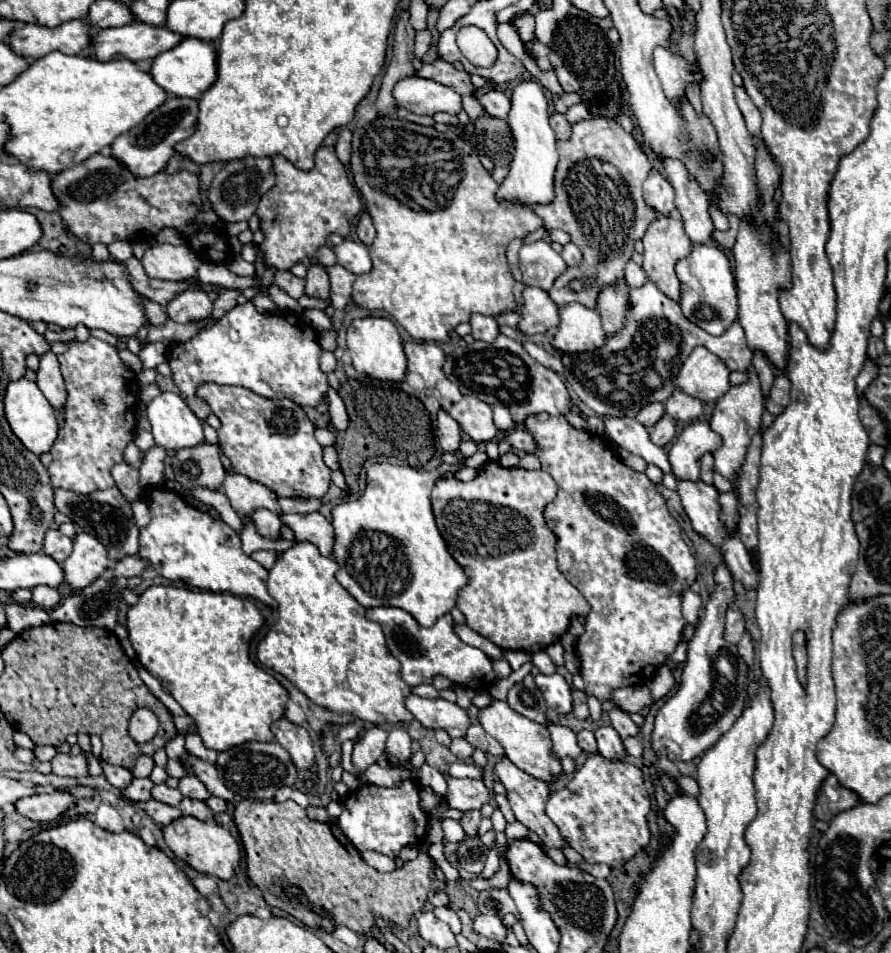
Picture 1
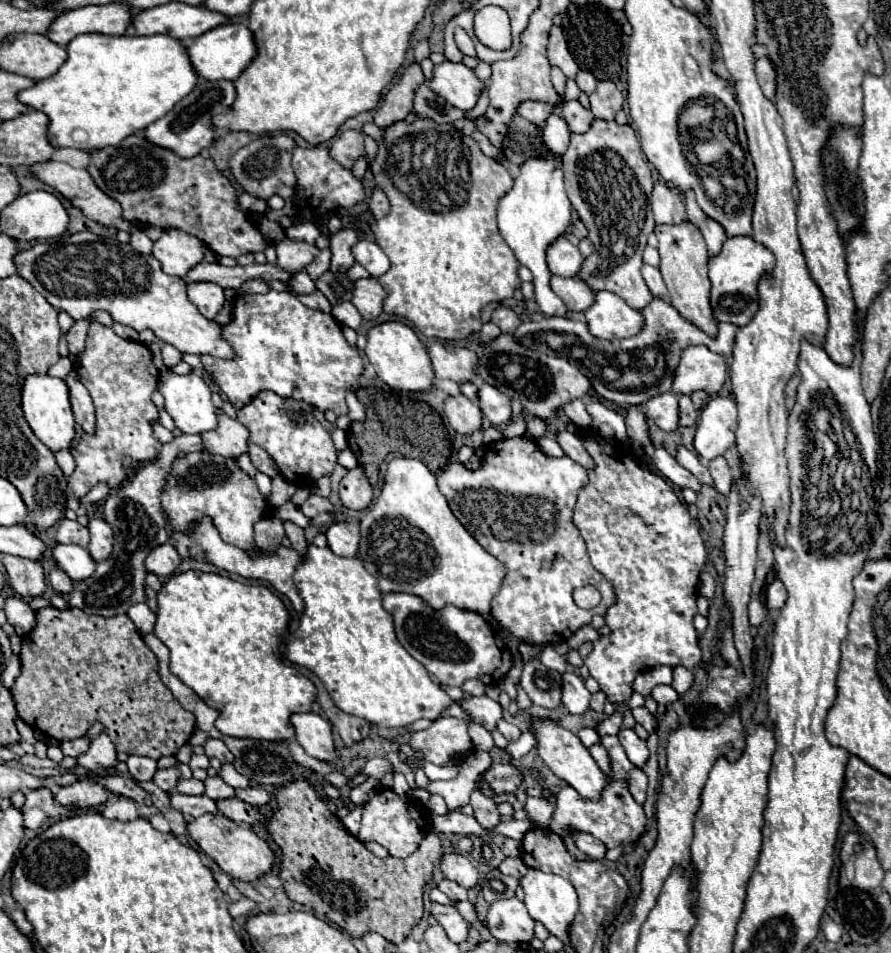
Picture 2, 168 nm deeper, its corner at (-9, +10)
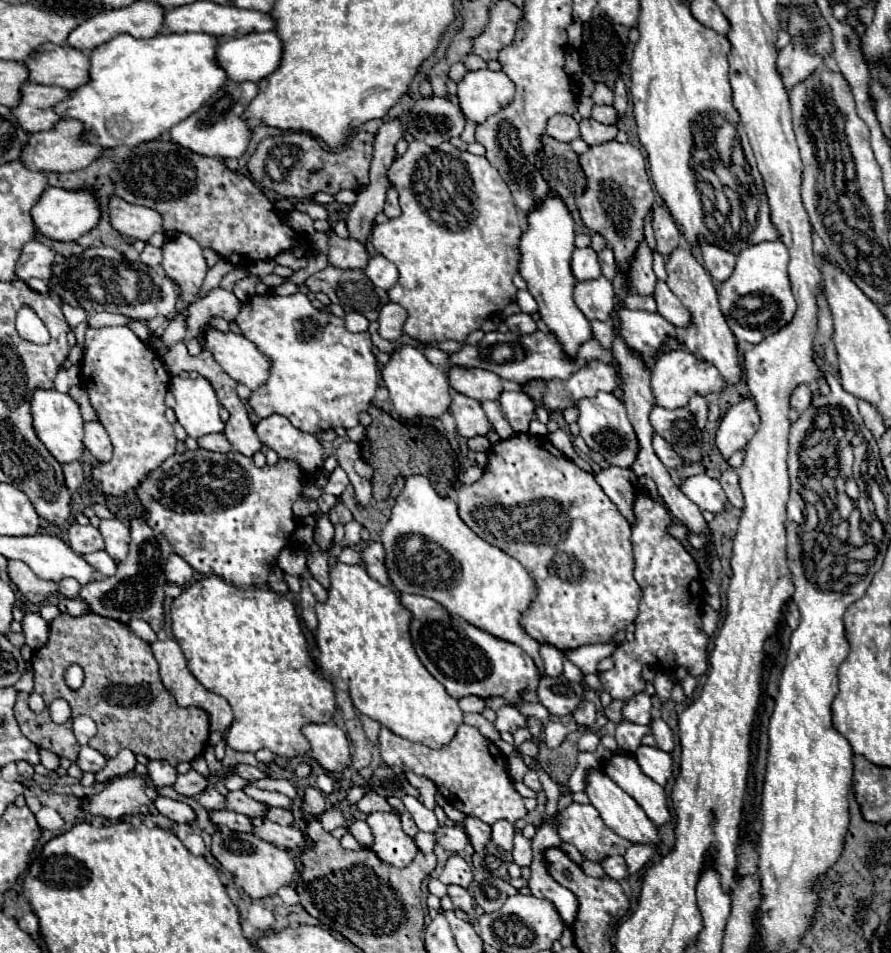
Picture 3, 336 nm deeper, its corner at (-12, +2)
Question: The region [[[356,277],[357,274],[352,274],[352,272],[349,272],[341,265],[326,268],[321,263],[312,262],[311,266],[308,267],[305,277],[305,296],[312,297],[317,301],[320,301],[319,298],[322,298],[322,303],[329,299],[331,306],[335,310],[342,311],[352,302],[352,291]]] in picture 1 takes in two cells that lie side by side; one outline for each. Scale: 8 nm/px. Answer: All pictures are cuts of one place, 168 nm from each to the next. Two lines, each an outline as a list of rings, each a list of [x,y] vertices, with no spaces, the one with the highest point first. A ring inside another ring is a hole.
[[[312,262],[308,267],[305,277],[305,296],[325,303],[329,299],[330,281],[328,279],[326,267],[321,263]]]
[[[341,265],[326,268],[330,281],[331,306],[342,311],[352,302],[352,291],[357,274],[352,274]]]

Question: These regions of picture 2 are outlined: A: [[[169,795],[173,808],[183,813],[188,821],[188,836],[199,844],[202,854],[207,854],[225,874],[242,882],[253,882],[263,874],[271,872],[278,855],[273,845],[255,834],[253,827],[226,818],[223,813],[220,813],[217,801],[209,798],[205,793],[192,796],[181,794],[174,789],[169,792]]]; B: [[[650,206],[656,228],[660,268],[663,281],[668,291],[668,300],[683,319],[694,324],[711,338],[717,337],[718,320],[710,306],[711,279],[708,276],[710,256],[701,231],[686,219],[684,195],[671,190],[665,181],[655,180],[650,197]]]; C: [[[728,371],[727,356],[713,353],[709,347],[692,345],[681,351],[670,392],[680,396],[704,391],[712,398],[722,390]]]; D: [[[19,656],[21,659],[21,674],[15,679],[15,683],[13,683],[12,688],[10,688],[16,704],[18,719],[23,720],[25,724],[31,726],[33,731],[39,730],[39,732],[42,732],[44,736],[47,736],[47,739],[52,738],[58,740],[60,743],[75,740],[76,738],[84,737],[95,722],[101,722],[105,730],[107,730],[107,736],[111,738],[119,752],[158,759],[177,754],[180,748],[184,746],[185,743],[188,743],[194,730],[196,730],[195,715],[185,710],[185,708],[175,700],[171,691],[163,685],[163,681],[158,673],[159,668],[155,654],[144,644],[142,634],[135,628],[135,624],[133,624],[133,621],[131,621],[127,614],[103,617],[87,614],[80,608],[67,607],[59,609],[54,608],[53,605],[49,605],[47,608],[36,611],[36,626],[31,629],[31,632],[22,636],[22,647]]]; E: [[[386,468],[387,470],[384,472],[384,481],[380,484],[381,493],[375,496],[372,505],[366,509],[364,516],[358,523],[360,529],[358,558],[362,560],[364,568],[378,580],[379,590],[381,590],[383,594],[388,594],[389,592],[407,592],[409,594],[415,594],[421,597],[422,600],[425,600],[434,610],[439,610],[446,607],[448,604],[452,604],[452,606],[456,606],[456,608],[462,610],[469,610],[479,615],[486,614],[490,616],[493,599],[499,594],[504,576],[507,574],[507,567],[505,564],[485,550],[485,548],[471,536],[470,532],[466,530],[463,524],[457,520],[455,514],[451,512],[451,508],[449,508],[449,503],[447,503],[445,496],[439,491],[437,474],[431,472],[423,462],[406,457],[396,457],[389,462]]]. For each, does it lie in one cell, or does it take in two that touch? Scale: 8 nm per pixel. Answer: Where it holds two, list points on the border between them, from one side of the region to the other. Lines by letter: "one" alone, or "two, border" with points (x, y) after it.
A: two, border (219, 813), (203, 813), (188, 821)
B: two, border (686, 220), (677, 224), (656, 225)
C: one
D: one
E: one

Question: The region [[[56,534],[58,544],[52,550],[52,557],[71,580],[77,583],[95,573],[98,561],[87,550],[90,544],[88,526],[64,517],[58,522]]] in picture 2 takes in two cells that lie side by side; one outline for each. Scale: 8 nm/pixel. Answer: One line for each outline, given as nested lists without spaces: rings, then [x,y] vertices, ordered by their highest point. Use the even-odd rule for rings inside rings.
[[[65,517],[59,520],[56,534],[56,541],[59,544],[77,544],[83,548],[87,548],[90,544],[88,526]]]
[[[56,544],[52,550],[56,564],[71,577],[74,583],[85,580],[95,573],[98,561],[87,548],[77,544]]]

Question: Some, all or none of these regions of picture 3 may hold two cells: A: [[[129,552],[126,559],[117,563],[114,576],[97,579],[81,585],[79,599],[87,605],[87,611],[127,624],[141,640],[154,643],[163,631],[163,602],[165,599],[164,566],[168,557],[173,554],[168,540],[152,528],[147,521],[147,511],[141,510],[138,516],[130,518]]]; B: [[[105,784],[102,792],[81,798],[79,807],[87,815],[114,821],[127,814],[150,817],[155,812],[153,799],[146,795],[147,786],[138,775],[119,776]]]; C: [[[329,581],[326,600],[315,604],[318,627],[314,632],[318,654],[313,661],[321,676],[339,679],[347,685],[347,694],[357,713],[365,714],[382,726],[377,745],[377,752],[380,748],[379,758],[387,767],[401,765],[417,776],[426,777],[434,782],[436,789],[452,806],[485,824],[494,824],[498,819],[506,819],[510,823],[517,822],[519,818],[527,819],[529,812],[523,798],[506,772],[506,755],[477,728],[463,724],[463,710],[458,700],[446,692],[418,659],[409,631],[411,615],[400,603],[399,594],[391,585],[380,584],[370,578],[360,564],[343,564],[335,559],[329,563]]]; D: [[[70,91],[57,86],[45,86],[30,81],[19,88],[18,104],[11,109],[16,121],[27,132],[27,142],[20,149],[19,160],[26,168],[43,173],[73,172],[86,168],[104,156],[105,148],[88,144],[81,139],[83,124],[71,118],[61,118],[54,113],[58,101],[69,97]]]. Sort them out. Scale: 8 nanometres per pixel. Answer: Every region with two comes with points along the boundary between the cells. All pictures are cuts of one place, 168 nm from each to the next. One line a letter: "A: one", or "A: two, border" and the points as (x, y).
A: two, border (127, 625), (132, 619), (143, 619), (158, 634)
B: one
C: two, border (462, 724), (447, 743), (439, 747), (430, 747), (419, 741), (401, 737), (382, 727)
D: two, border (61, 119), (49, 129), (29, 131), (27, 133)

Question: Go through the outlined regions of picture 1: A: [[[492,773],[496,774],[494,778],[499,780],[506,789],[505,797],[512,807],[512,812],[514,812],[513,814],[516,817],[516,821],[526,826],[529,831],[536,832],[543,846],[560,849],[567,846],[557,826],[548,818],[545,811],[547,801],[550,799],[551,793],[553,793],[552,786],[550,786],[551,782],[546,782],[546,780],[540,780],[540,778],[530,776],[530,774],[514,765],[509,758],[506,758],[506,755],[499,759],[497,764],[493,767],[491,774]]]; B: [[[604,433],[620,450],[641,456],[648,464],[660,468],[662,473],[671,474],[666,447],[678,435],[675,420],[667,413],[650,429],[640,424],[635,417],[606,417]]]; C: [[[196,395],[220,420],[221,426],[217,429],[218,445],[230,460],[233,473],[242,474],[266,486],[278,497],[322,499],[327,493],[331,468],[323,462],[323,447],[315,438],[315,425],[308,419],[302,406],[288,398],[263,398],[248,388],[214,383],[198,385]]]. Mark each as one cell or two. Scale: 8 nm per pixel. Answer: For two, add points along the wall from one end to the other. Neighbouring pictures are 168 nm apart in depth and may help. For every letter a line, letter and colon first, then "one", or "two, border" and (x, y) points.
A: one
B: two, border (647, 429), (649, 439), (653, 443), (665, 448)
C: one

